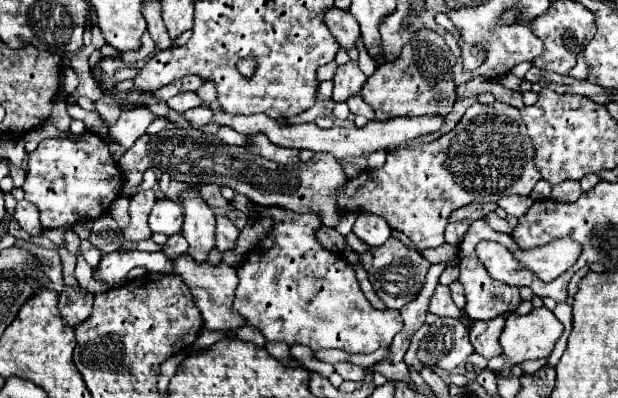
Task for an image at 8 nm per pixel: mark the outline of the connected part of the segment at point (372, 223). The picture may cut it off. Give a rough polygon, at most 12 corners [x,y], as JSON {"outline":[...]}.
{"outline":[[358,214],[352,232],[370,248],[392,234],[386,220]]}

